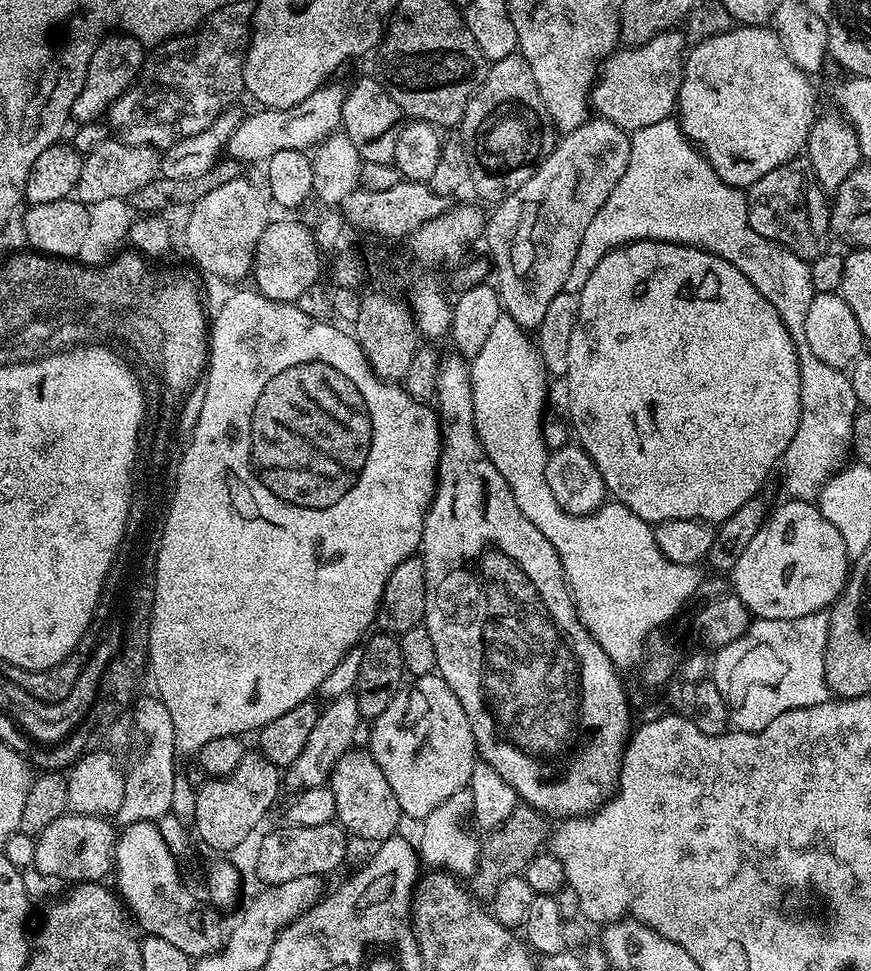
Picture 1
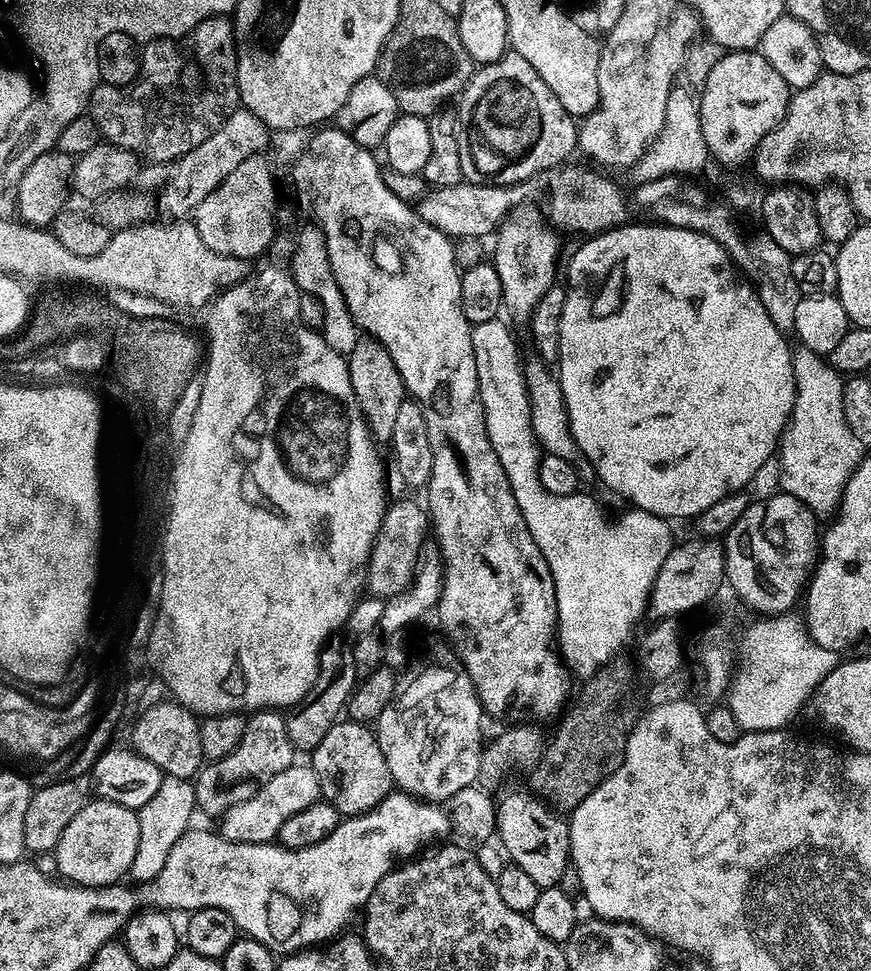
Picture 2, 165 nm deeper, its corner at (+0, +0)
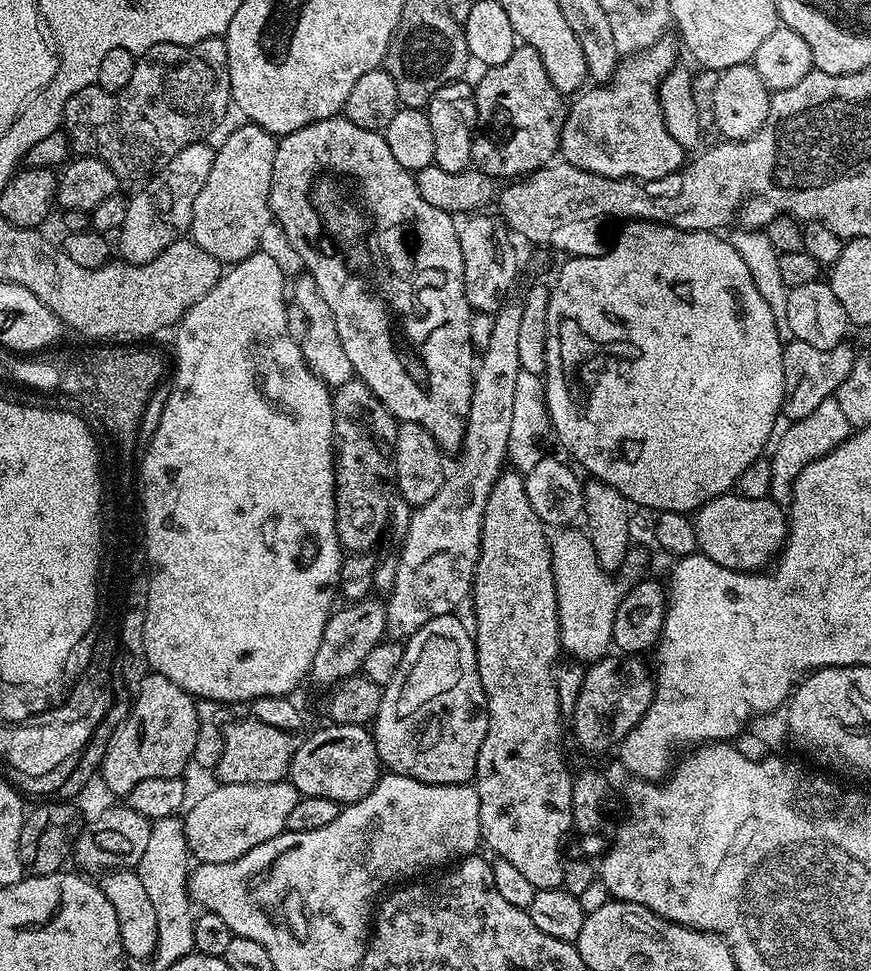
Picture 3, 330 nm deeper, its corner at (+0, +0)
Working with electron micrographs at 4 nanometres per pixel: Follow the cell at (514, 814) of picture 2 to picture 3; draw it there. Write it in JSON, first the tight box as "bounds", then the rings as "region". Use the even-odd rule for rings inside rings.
{"bounds":[471,471,573,890],"region":[[[519,471],[504,472],[495,477],[488,494],[486,510],[484,511],[484,525],[480,535],[480,557],[476,563],[476,575],[472,582],[471,603],[476,603],[476,628],[474,624],[474,639],[476,641],[476,669],[484,687],[484,694],[488,706],[488,729],[486,738],[482,742],[482,750],[478,750],[478,766],[474,777],[474,787],[480,799],[480,835],[496,851],[499,859],[511,862],[529,882],[534,882],[537,890],[559,888],[564,882],[565,857],[560,857],[560,847],[564,844],[564,835],[572,822],[572,781],[573,773],[568,773],[568,764],[564,761],[564,752],[560,749],[560,719],[562,713],[559,706],[559,694],[556,692],[556,678],[552,659],[561,655],[560,619],[558,618],[558,598],[556,597],[556,583],[552,569],[552,545],[550,536],[547,536],[546,525],[540,521],[538,514],[534,514],[534,506],[530,506],[530,498],[526,494],[523,475]]]}

